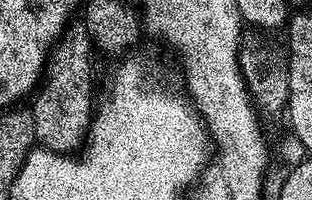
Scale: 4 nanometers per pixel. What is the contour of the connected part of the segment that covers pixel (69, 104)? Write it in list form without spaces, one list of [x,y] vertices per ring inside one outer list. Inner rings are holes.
[[[74,21],[57,39],[31,103],[35,136],[44,149],[54,150],[57,154],[73,154],[84,147],[95,113],[93,54],[95,47],[85,30],[84,21]]]

